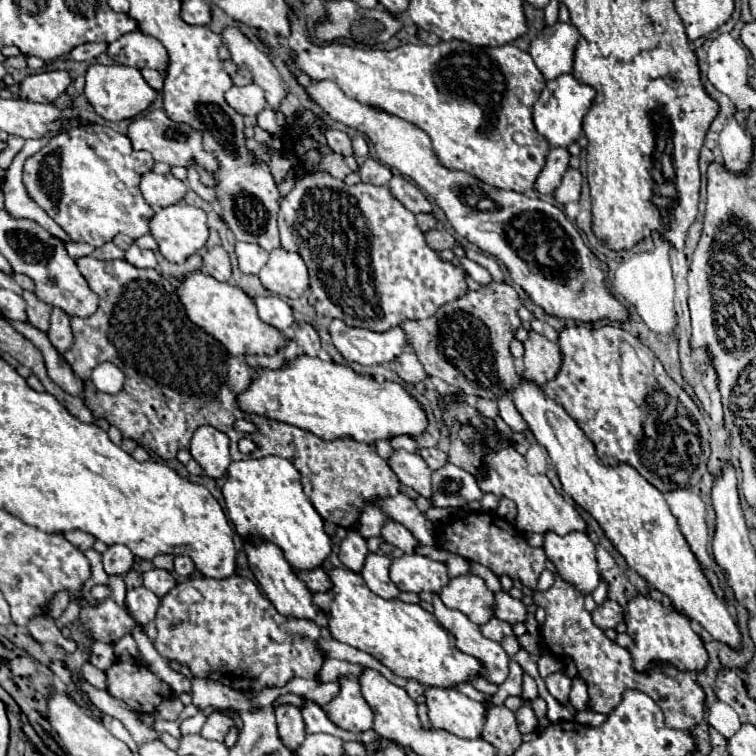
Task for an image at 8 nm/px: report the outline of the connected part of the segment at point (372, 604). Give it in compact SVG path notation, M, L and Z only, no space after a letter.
M346 568L328 570L332 588L314 592L314 604L326 612L328 628L334 640L350 644L380 660L402 678L414 678L424 686L452 688L480 674L480 662L456 648L454 636L438 624L434 614L418 604L406 604L398 598L384 600L376 596L358 572Z

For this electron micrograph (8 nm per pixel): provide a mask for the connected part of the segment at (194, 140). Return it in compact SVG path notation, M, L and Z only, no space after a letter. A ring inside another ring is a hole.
M150 110L150 112L144 112L142 116L134 118L130 122L130 126L128 126L128 134L126 136L130 138L134 150L150 152L156 162L166 162L168 166L190 166L192 162L196 162L208 172L216 170L216 160L212 158L212 154L208 154L202 148L200 134L196 134L196 130L192 130L188 124L172 122L164 114L164 110Z

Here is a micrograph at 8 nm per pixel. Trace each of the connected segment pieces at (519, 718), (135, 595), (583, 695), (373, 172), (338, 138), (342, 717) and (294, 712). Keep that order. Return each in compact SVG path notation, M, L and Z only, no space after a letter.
M520 706L520 710L516 712L516 722L518 722L518 730L522 734L534 732L536 726L538 726L538 718L534 716L534 712L532 712L530 706Z
M144 586L128 590L124 602L134 620L154 620L156 610L160 606L160 598L156 598L156 594L152 594Z
M572 678L572 692L570 692L570 704L576 708L576 710L584 710L586 708L586 702L588 702L588 692L586 692L586 686L584 686L584 680L582 678Z
M368 158L368 160L360 166L358 174L360 174L362 182L376 184L376 186L386 186L386 184L390 182L390 178L392 178L390 168L384 166L384 164L380 164L380 162L374 160L374 158Z
M326 128L326 142L328 146L338 152L338 154L344 154L344 156L350 156L352 154L352 142L348 138L348 134L340 132L340 130L334 130L334 128Z
M338 676L338 684L340 692L328 704L322 706L328 720L334 722L338 728L344 728L354 734L370 730L374 714L360 692L358 680L350 676Z
M278 706L276 708L276 724L278 724L278 736L284 742L284 746L292 752L304 742L306 732L304 732L304 720L300 714L300 708L296 706Z

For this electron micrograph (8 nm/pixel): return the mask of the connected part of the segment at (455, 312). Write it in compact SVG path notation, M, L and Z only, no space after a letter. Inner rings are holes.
M492 282L490 286L468 292L464 298L454 300L450 306L442 306L428 320L404 322L402 330L406 332L408 342L422 362L426 374L444 380L464 394L498 400L520 384L514 358L508 350L514 332L520 328L520 318L516 312L520 306L522 302L510 284ZM480 320L488 330L480 330Z

